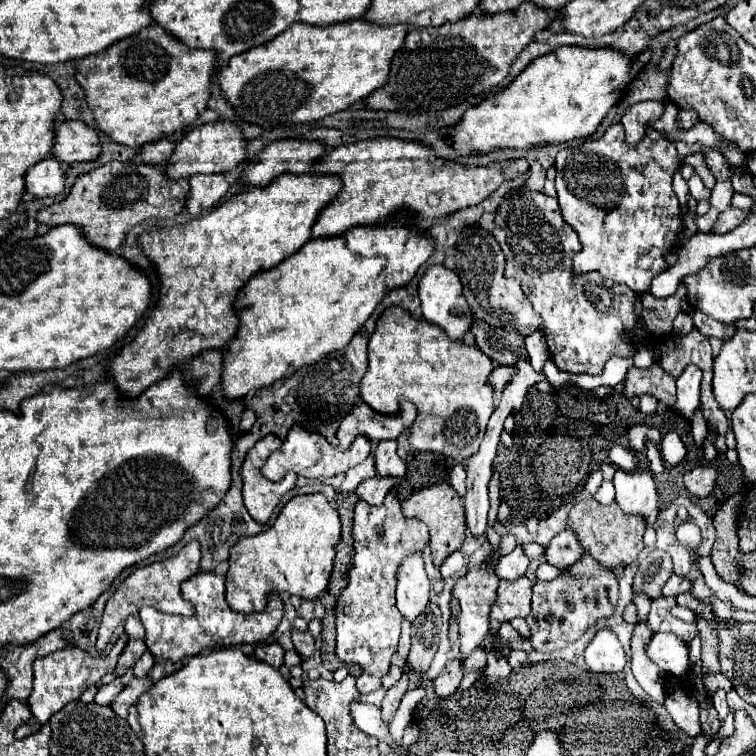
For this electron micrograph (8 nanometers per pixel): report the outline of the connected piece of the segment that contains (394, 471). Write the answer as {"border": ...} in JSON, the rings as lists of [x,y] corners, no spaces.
{"border":[[[380,441],[376,451],[376,471],[382,477],[402,477],[406,473],[406,463],[396,455],[394,441]]]}

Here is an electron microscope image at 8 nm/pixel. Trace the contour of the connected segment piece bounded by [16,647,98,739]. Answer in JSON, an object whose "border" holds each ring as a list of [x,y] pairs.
{"border":[[[66,647],[60,651],[54,651],[46,657],[38,657],[34,661],[34,687],[32,687],[32,695],[28,697],[28,707],[32,711],[32,717],[28,719],[26,725],[20,725],[16,729],[16,737],[24,739],[26,735],[36,733],[48,719],[52,713],[60,711],[66,703],[76,701],[82,691],[88,687],[90,683],[90,673],[98,667],[98,659],[88,655],[84,649],[80,647]]]}

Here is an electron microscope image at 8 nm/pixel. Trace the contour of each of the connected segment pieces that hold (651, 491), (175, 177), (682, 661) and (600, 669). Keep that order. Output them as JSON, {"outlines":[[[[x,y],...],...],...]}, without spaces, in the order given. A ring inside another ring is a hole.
{"outlines":[[[[618,469],[614,475],[614,487],[616,487],[616,503],[628,511],[642,515],[652,527],[658,517],[658,495],[652,479],[652,471],[622,471]]],[[[230,121],[206,123],[206,125],[190,129],[176,143],[172,157],[164,167],[164,175],[170,181],[180,181],[198,173],[226,173],[238,167],[244,161],[244,157],[246,157],[246,139],[242,137],[242,131],[234,123]]],[[[654,633],[652,641],[646,647],[646,653],[662,673],[682,677],[690,669],[688,645],[674,633]]],[[[608,627],[596,631],[596,635],[584,651],[584,659],[590,671],[596,673],[620,673],[626,665],[626,653],[616,633]]]]}

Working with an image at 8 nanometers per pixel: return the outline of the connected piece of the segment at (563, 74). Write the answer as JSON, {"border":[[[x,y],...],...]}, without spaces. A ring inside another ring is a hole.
{"border":[[[558,47],[534,59],[506,89],[470,107],[462,119],[450,127],[448,141],[460,155],[486,155],[494,149],[528,149],[540,145],[558,145],[596,133],[602,119],[630,85],[630,59],[614,49]]]}

